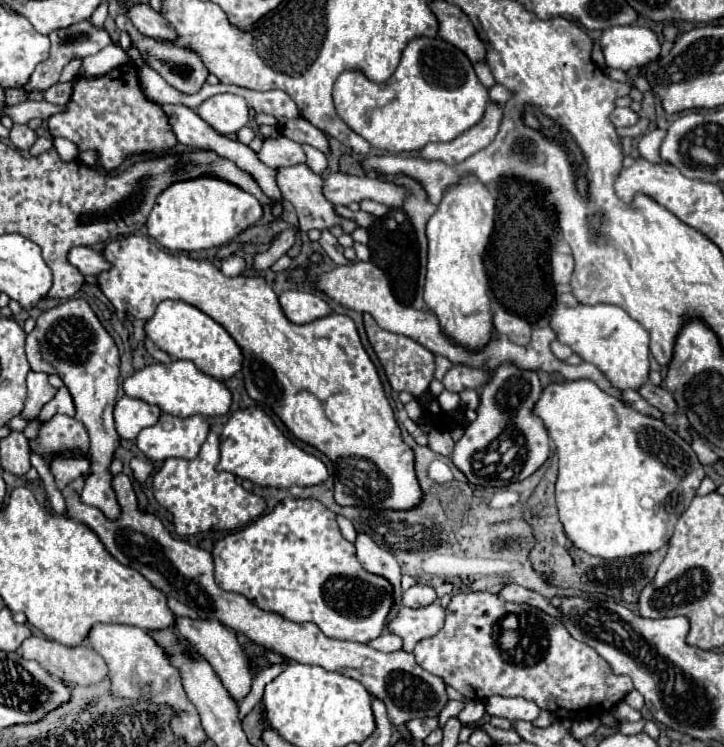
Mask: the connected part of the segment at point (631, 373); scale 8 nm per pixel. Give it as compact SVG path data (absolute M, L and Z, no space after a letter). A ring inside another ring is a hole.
M557 305L551 327L557 333L557 339L563 345L569 345L581 359L587 363L593 363L605 377L615 385L617 389L639 389L639 385L645 385L649 381L649 333L639 325L627 311L623 311L617 305L577 305L577 307L563 307Z

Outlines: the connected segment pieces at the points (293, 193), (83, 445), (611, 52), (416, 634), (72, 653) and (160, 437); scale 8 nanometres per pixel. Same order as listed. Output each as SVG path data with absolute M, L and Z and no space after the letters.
M301 163L301 165L277 169L277 185L283 193L283 199L293 203L293 207L295 207L295 211L299 215L299 229L309 231L309 229L329 229L329 227L339 225L345 233L353 233L359 227L353 219L337 215L335 205L331 205L331 201L327 201L327 197L323 197L323 177L315 175L307 165Z
M55 415L51 421L41 425L39 437L35 441L29 441L29 445L39 455L69 455L73 447L79 447L83 453L87 453L89 437L83 423L79 423L77 419L67 415Z
M623 25L603 31L601 49L607 67L629 71L655 61L661 53L661 43L649 27Z
M431 603L419 609L399 607L395 621L389 621L387 631L403 639L403 651L413 651L417 641L435 635L445 621L445 609L439 603Z
M29 637L21 645L21 655L41 663L55 677L75 685L97 685L107 677L107 663L91 645L69 649L57 641Z
M163 413L153 427L143 429L137 435L137 447L153 461L165 461L169 457L195 459L209 433L207 417L173 417Z

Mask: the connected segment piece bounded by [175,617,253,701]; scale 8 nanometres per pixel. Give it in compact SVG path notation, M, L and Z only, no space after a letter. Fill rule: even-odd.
M177 617L175 627L181 637L185 637L203 657L207 657L207 661L211 663L215 673L219 673L219 679L223 681L223 685L231 693L231 697L235 697L235 701L241 701L243 697L247 697L247 693L251 691L253 677L249 673L249 665L247 665L243 647L239 645L235 633L231 629L227 629L221 621L215 621L215 619L193 621L189 617Z

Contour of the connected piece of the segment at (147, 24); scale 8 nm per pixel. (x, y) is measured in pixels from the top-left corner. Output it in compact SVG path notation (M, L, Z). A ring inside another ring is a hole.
M133 3L125 15L133 21L133 25L147 37L155 37L159 41L173 41L175 31L167 25L167 21L161 17L161 13L153 11L145 3Z

